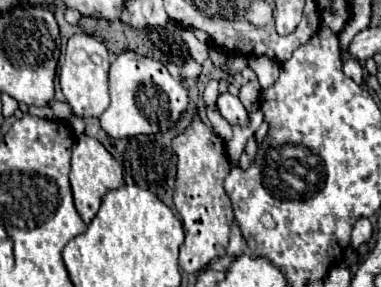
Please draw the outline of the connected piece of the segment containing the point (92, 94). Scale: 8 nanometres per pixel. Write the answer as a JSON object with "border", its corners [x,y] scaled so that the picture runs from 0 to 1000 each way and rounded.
{"border":[[[199,118],[178,139],[168,230],[157,237],[157,300],[194,404],[257,411],[283,376],[283,237],[289,188],[268,146],[231,118]]]}

